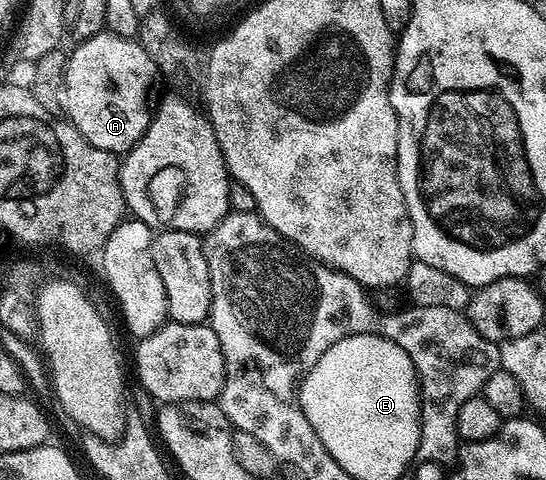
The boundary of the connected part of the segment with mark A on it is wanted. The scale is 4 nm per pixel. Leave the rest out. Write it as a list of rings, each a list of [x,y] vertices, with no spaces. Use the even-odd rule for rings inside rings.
[[[108,30],[80,41],[74,48],[77,49],[73,53],[70,51],[65,61],[64,115],[77,127],[79,134],[91,142],[91,146],[114,154],[130,152],[143,138],[151,119],[149,87],[153,84],[153,76],[155,80],[158,75],[155,62],[136,39],[116,36]]]

